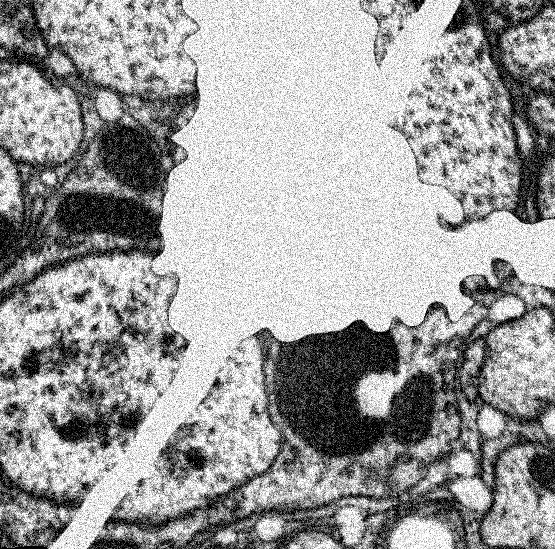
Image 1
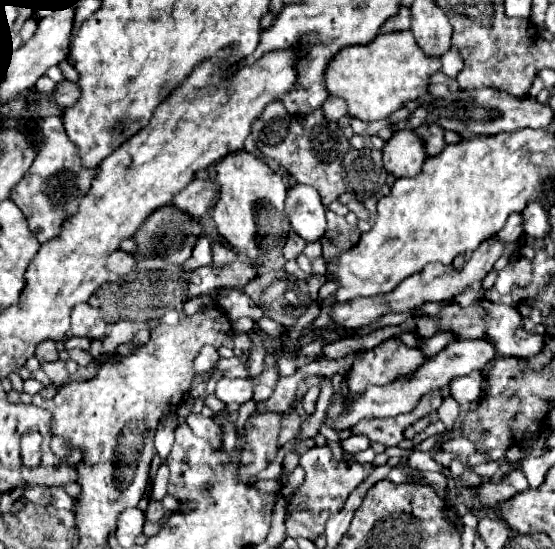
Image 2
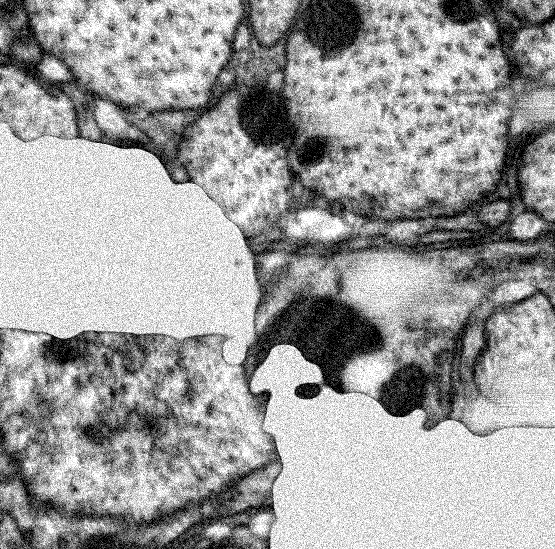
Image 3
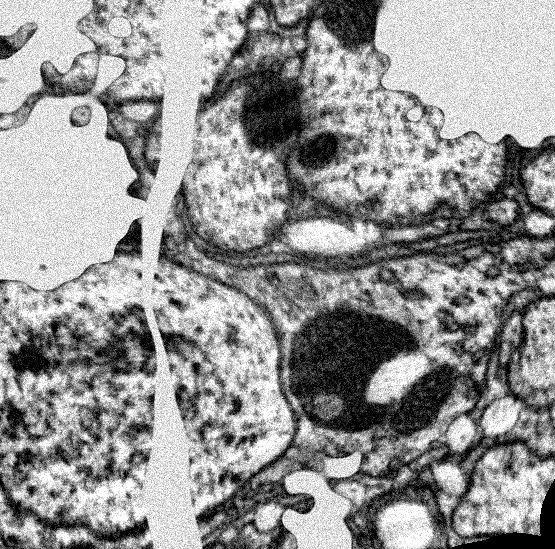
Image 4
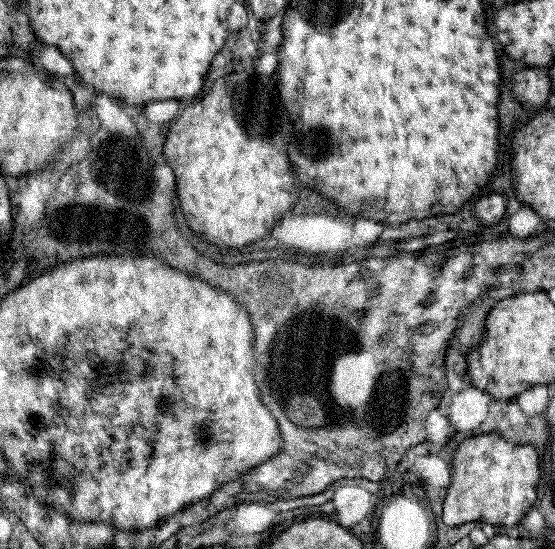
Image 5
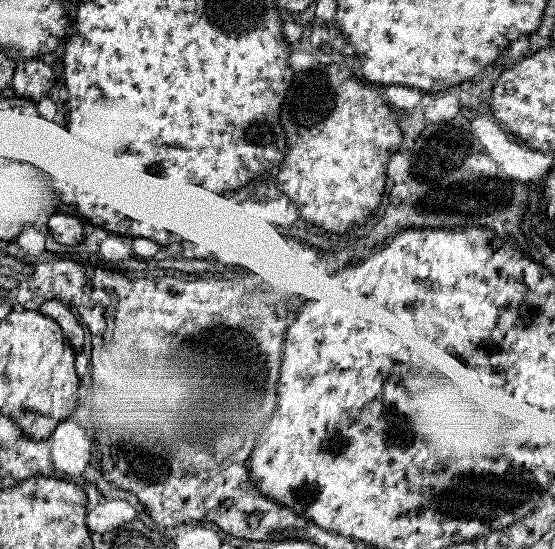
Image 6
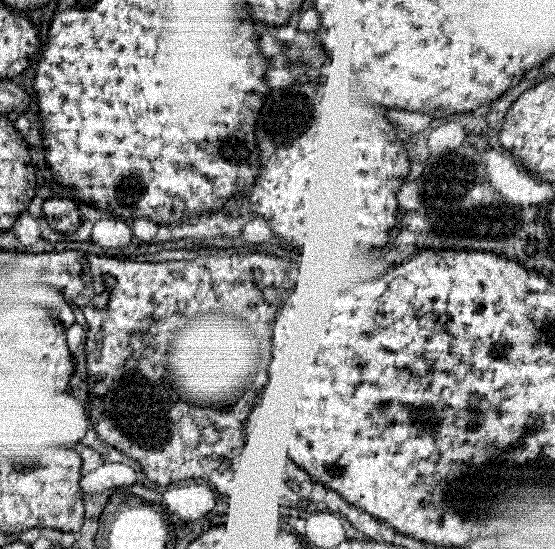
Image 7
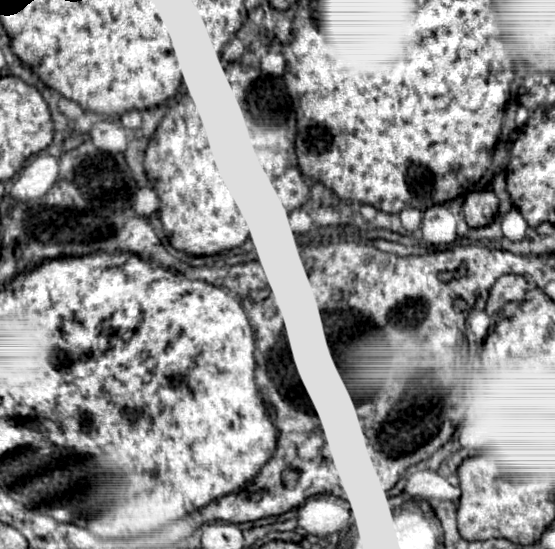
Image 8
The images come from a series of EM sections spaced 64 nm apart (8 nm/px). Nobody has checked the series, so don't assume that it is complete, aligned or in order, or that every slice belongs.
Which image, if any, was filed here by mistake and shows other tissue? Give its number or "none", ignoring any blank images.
2

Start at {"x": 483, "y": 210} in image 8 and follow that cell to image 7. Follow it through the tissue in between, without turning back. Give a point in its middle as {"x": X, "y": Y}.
{"x": 62, "y": 215}

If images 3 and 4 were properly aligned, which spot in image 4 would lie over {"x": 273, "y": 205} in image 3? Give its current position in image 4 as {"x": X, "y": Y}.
{"x": 270, "y": 216}

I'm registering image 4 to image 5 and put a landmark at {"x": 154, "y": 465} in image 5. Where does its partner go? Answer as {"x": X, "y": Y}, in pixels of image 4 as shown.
{"x": 135, "y": 469}

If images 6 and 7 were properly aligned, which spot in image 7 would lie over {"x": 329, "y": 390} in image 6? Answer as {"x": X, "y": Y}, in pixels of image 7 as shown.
{"x": 353, "y": 383}

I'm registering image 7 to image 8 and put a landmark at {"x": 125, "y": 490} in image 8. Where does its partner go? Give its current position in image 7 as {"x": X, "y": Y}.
{"x": 428, "y": 494}

